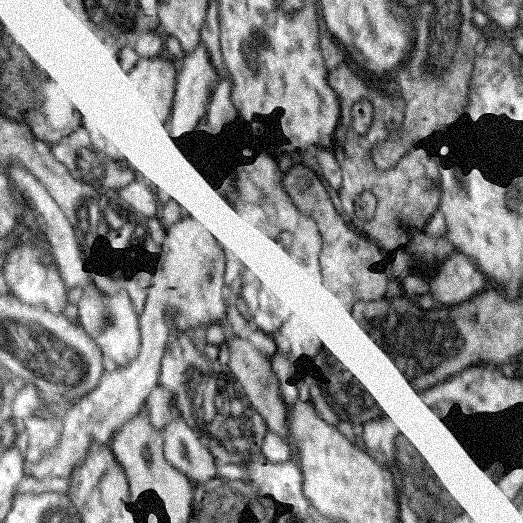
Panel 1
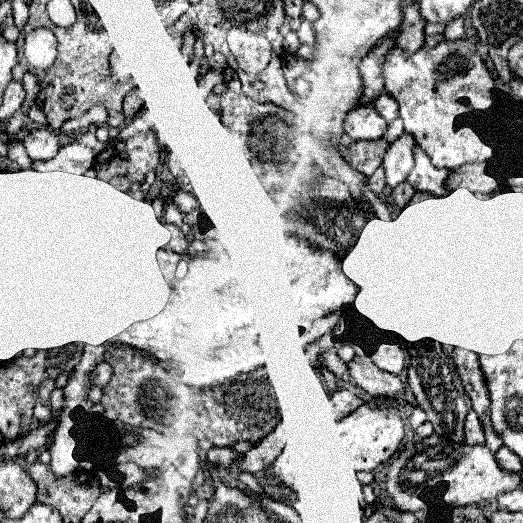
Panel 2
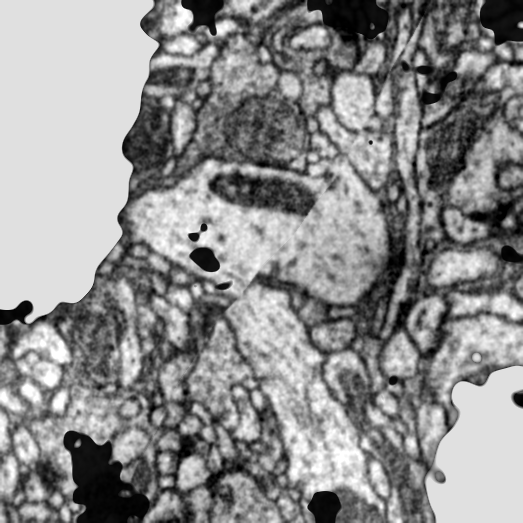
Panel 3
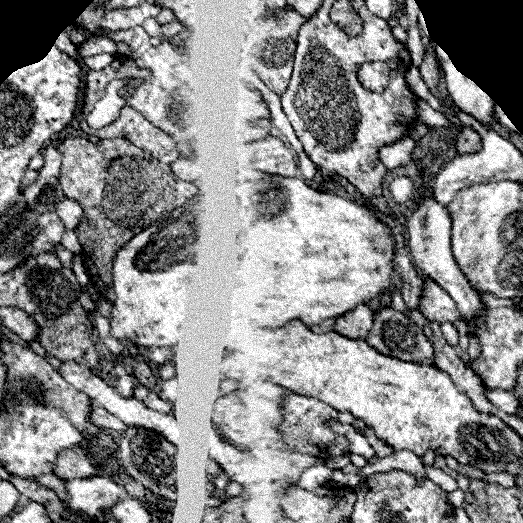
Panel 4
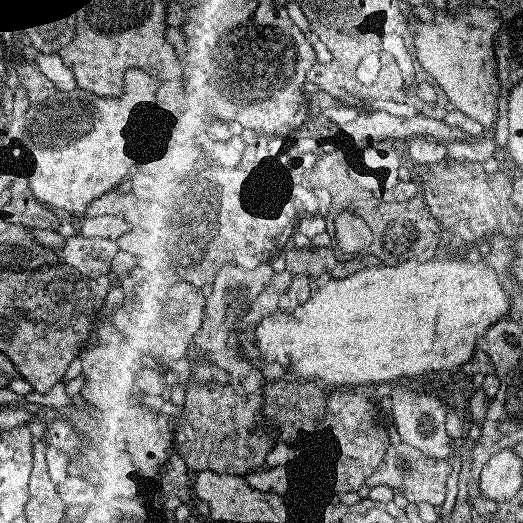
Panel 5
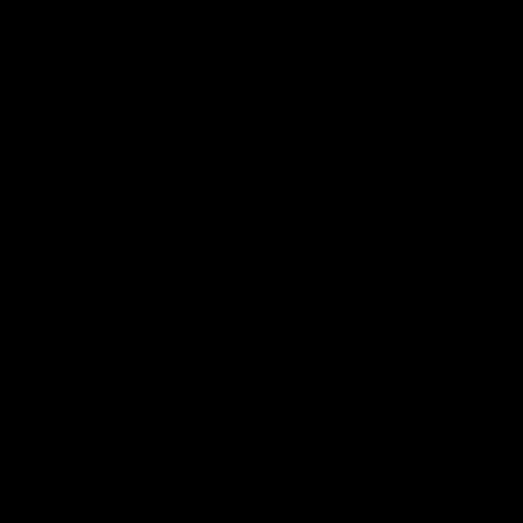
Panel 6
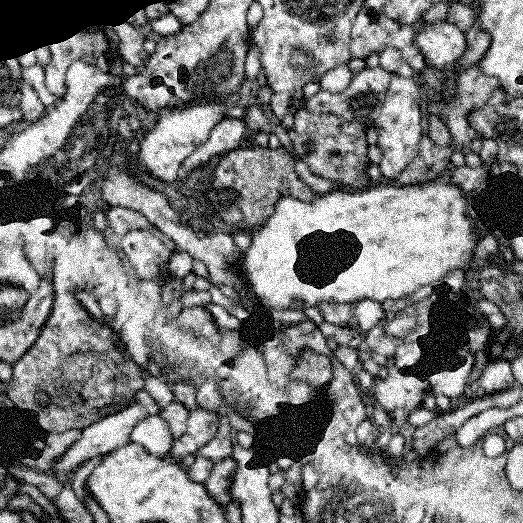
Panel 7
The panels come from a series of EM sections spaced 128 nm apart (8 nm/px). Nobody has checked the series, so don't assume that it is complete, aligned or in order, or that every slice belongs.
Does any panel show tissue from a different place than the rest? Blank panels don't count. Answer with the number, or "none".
1

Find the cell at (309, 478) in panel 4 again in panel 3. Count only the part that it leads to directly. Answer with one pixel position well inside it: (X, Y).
(190, 424)

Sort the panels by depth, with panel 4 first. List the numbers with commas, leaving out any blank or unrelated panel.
4, 3, 2, 7, 5

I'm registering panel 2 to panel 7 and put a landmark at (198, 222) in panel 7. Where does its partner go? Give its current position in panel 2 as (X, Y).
(320, 371)

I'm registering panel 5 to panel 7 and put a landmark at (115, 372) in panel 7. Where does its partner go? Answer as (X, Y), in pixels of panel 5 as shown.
(80, 298)

